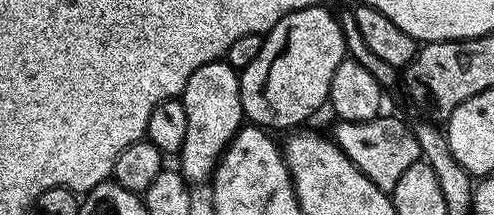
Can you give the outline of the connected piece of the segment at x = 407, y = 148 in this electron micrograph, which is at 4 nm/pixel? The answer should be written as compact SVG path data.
M380 114L365 122L339 120L336 125L333 139L337 147L347 155L349 162L353 162L353 166L357 166L357 170L361 170L361 174L365 174L365 178L369 178L369 182L373 182L373 186L377 186L382 192L389 194L393 191L397 181L401 179L401 174L405 174L409 166L420 163L419 143L412 125L407 125L395 116Z

